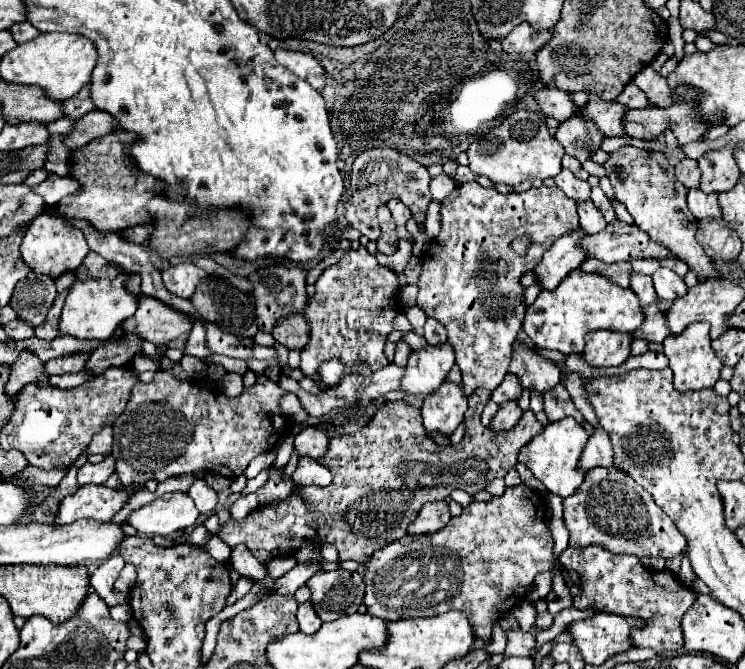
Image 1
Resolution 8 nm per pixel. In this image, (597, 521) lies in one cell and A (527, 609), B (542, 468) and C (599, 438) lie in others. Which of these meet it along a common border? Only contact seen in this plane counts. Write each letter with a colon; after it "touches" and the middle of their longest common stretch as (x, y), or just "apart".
A: apart
B: touches (579, 486)
C: touches (601, 466)

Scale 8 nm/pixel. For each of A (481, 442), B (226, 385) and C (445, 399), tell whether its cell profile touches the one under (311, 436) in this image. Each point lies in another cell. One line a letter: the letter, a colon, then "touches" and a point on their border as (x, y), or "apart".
A: touches (327, 449)
B: apart
C: apart

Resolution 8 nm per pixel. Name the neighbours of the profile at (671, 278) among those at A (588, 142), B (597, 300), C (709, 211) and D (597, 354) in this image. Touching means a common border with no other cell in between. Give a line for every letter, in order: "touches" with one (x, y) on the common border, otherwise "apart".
A: apart
B: apart
C: apart
D: apart

